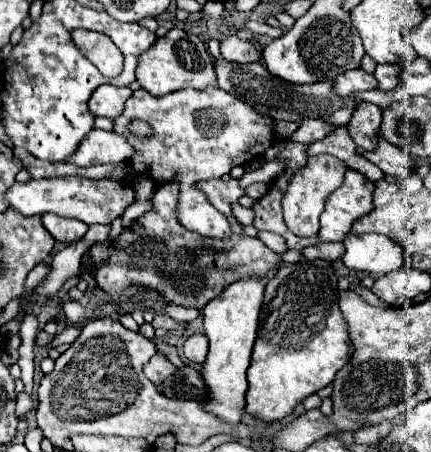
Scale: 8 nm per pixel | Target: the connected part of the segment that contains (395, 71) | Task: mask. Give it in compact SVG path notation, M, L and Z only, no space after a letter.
M384 64L384 66L376 66L374 72L376 80L378 80L378 90L394 90L400 84L400 64Z

